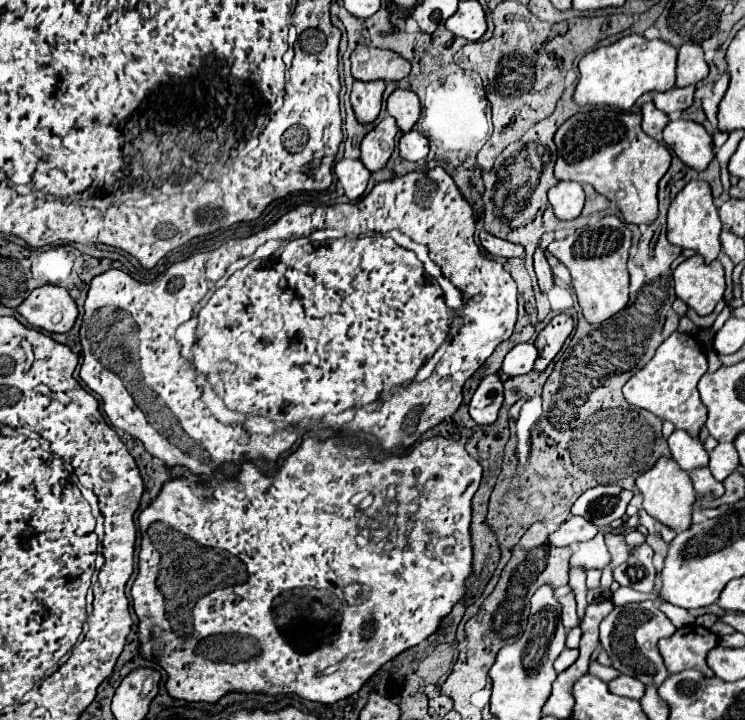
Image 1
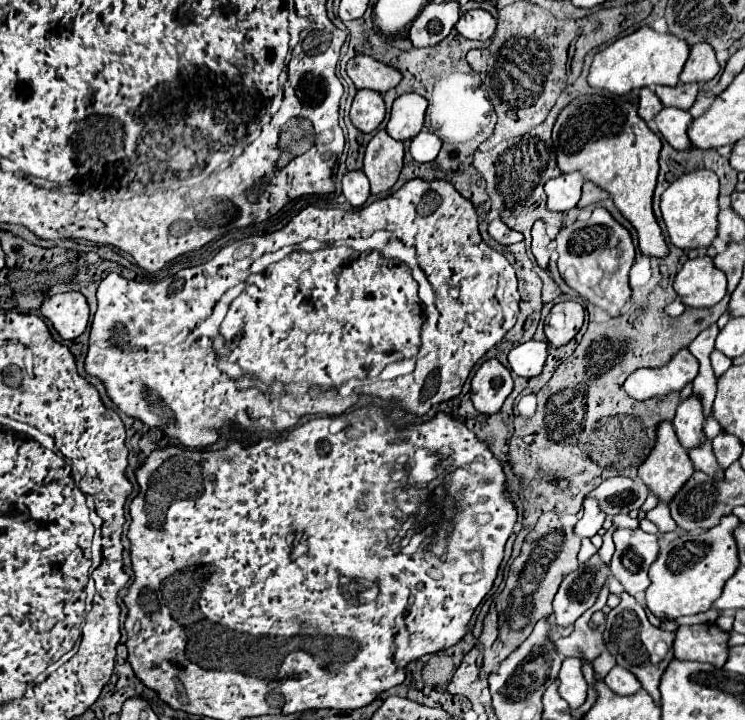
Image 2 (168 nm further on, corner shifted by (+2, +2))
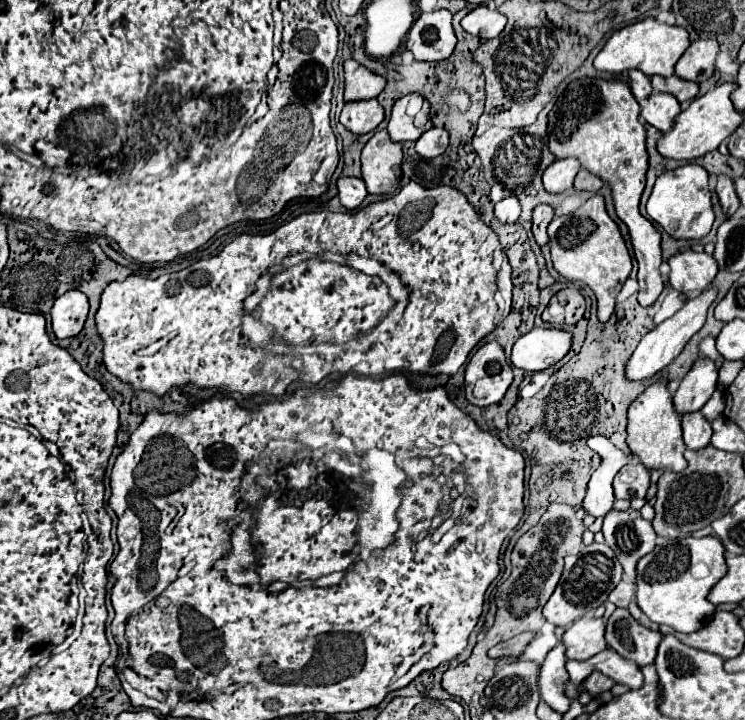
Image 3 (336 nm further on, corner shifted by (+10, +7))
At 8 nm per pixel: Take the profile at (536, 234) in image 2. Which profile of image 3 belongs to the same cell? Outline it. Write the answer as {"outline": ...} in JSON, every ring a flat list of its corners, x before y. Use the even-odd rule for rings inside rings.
{"outline":[[538,205,536,209,534,209,534,225,532,225,532,233,534,233,534,237,536,237,536,243,538,245,544,245,544,243,548,243,548,233,546,233,546,229,548,229,548,225,550,225,550,221,554,219,554,209,550,207,550,205]]}

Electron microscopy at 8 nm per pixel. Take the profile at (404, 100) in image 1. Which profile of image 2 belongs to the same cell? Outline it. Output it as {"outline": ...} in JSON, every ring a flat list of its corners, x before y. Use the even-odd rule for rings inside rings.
{"outline":[[402,94,394,100,386,132,396,140,410,140,424,126,426,98,420,94]]}

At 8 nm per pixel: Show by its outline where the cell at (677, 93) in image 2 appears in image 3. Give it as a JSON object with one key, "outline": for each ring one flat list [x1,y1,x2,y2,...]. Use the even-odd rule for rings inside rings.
{"outline":[[654,75,652,77,652,87,654,91,666,91,666,93,672,93,682,105,688,105,696,95,698,95,698,85,692,81,686,81,686,79,680,79,676,75,672,77,660,77,660,75]]}

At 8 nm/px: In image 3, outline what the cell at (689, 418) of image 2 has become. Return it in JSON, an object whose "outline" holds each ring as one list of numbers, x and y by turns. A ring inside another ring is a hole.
{"outline":[[698,359,674,393,676,411,682,415,686,411,702,409,704,403,716,391,716,383,718,383,716,363,712,359]]}

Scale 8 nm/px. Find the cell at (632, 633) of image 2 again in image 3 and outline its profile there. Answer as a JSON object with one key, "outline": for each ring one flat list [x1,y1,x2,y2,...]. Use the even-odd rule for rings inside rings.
{"outline":[[616,609,606,623,606,643,622,657,636,661,640,667,654,663,662,633,640,625,628,609]]}

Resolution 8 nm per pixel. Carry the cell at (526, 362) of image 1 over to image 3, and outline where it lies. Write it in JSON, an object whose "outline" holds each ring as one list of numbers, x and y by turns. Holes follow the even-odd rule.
{"outline":[[538,329,522,335,512,347,512,363,524,371,544,371,572,349,572,333,564,329]]}

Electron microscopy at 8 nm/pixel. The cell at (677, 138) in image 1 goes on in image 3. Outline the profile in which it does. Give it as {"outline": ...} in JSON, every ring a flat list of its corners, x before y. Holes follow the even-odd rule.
{"outline":[[652,93,642,105,642,119,656,127,658,131,666,133,674,125,674,117,680,113,680,103,670,93]]}

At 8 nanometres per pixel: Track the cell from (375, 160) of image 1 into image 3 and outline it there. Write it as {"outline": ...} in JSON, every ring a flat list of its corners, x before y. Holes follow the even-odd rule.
{"outline":[[376,131,362,149,362,179,368,193,392,195,402,177,402,143,394,143,388,131]]}

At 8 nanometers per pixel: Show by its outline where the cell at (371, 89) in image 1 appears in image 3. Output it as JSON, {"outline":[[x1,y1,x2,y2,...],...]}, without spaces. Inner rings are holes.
{"outline":[[376,99,346,103,340,113,340,123,356,135,374,131,382,121,384,121,384,109]]}

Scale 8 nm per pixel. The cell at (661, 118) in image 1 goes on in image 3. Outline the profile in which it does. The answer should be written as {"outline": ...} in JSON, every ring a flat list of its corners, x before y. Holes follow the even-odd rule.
{"outline":[[640,69,630,71,630,85,632,85,632,93,636,99,646,99,652,93,650,77,644,75]]}

